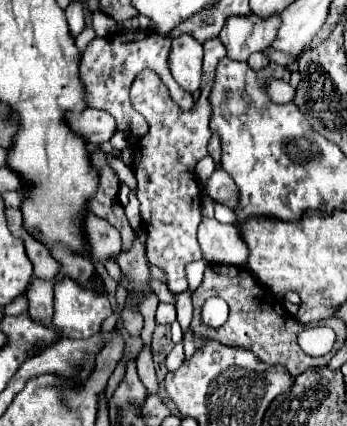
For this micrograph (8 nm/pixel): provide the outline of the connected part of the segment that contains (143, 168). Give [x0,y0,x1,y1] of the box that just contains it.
[131,38,225,294]

